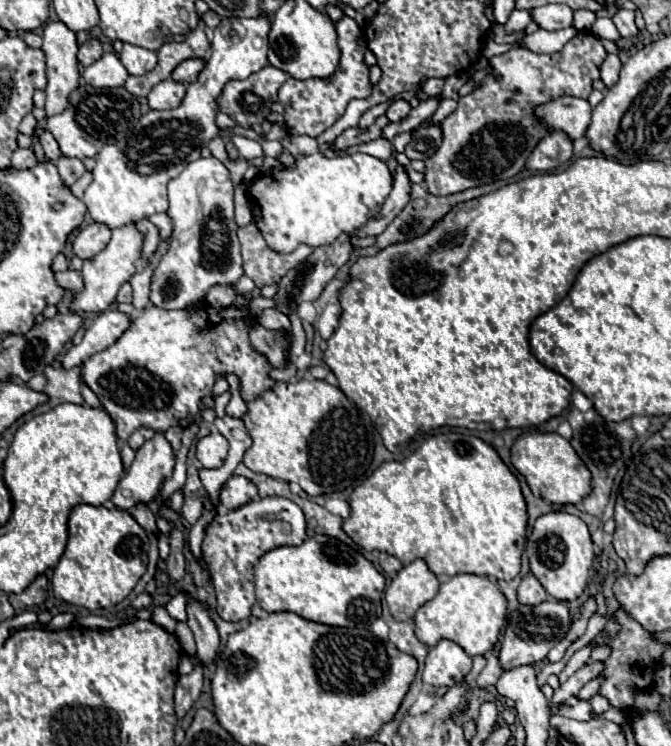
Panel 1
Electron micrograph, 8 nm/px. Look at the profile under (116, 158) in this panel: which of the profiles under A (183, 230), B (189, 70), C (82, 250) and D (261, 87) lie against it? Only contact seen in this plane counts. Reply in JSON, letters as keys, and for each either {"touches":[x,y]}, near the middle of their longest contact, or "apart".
{"A":{"touches":[176,177]},"B":{"touches":[199,73]},"C":{"touches":[101,223]},"D":{"touches":[237,79]}}

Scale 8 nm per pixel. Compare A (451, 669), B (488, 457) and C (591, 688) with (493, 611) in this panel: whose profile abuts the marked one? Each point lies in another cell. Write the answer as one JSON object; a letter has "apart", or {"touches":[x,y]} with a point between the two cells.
{"A":{"touches":[455,643]},"B":{"touches":[473,573]},"C":"apart"}

